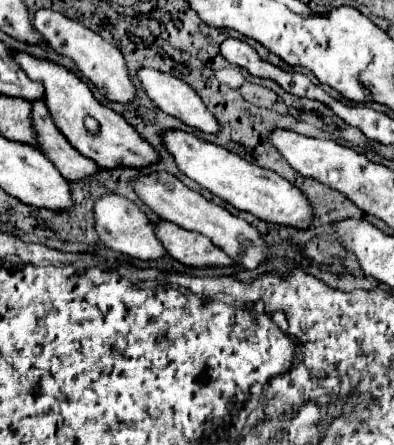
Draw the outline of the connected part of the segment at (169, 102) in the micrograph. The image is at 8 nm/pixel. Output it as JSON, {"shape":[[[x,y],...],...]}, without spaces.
{"shape":[[[142,68],[138,76],[146,94],[152,98],[154,104],[158,104],[160,110],[200,132],[220,132],[220,122],[184,80],[152,68]]]}

